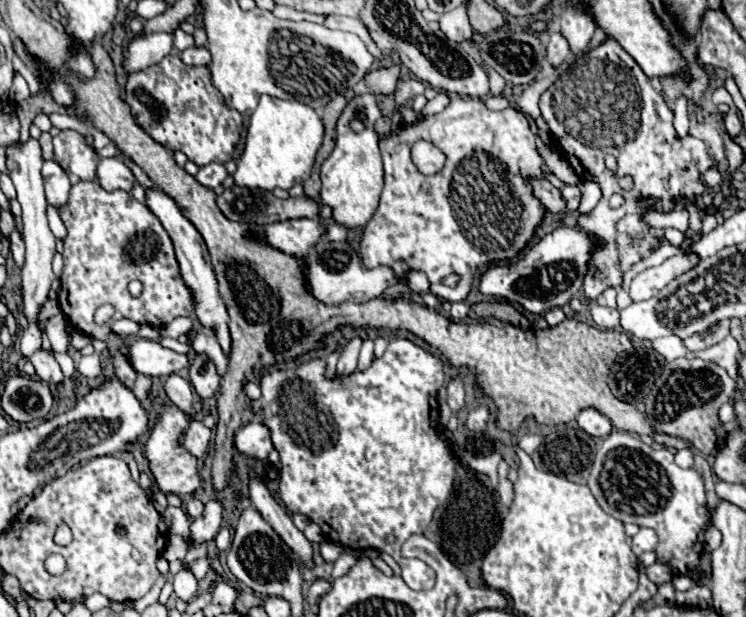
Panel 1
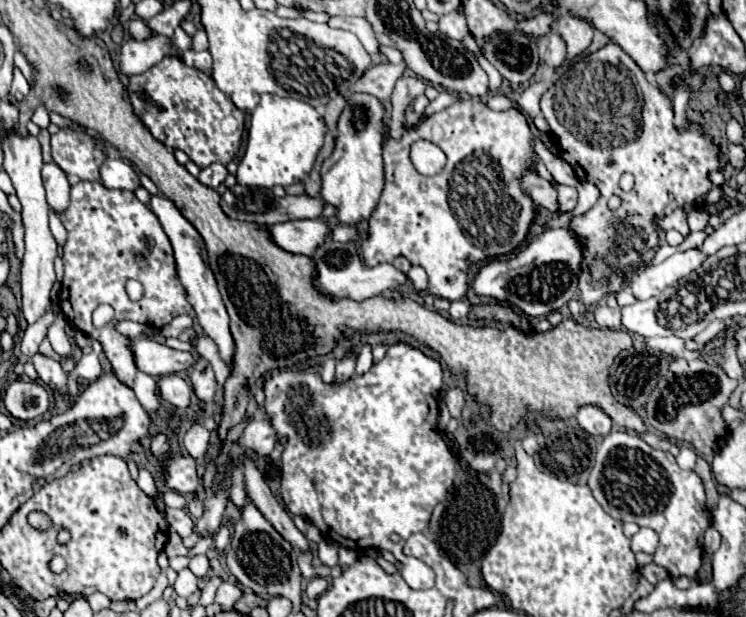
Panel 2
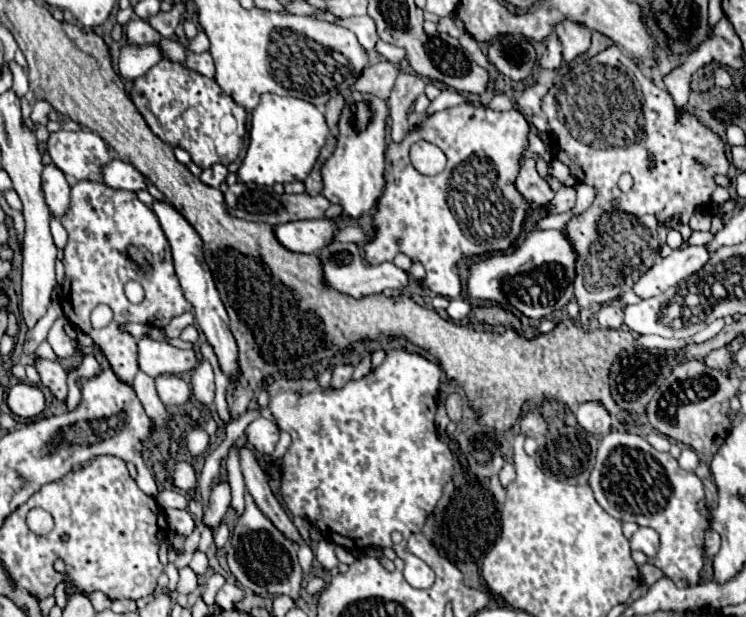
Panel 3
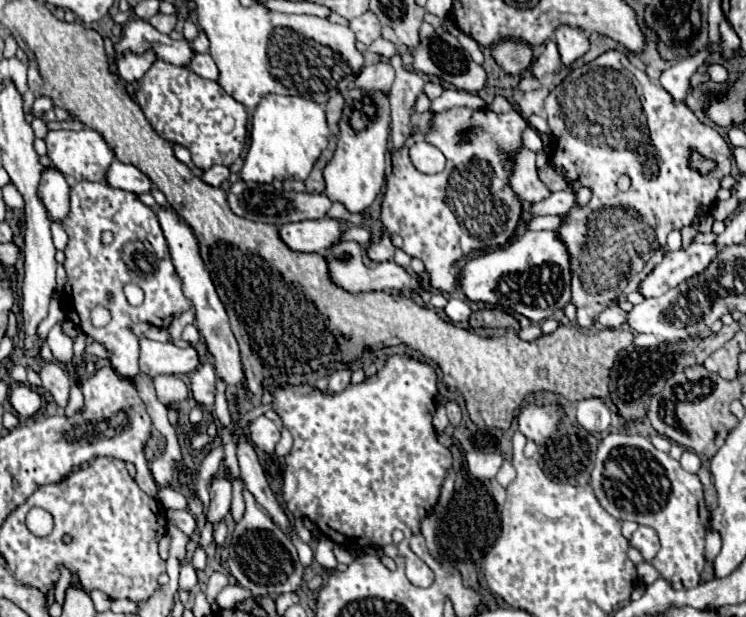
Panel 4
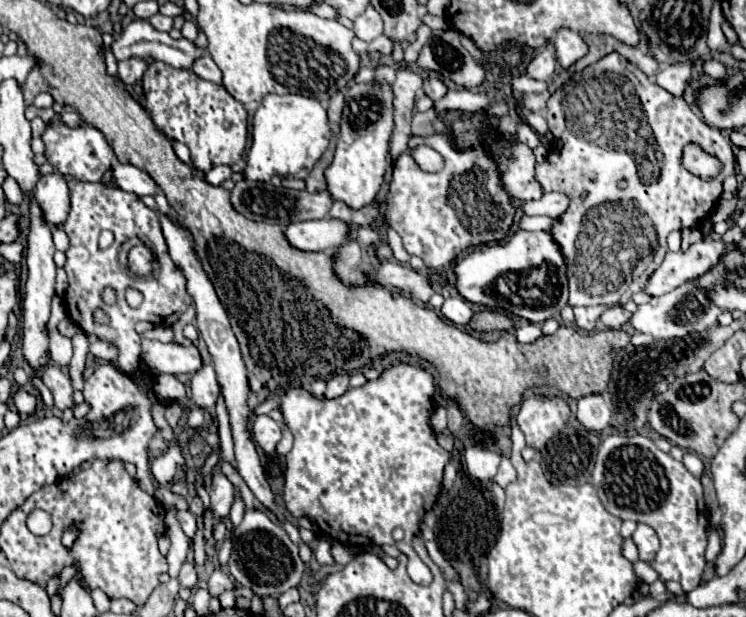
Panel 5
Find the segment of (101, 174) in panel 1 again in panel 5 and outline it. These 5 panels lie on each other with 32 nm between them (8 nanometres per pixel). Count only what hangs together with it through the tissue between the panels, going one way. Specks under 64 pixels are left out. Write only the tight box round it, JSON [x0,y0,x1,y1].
[112,162,156,196]

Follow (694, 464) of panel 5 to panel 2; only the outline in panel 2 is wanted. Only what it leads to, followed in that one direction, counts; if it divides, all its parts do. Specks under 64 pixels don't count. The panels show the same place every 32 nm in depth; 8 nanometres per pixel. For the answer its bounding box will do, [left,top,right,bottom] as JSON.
[676,446,696,470]

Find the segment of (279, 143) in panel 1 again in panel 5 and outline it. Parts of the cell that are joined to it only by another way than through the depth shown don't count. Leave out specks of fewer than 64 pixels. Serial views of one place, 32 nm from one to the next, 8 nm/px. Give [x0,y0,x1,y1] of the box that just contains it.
[244,94,330,182]

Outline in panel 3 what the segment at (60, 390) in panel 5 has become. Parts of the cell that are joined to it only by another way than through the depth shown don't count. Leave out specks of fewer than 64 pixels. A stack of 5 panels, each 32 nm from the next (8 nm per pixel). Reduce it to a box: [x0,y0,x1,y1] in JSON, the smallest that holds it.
[34,356,68,400]

